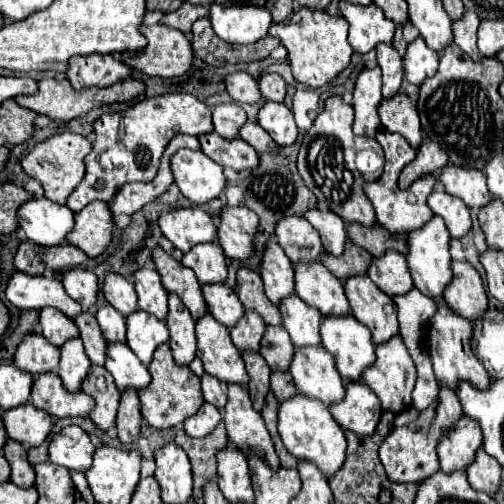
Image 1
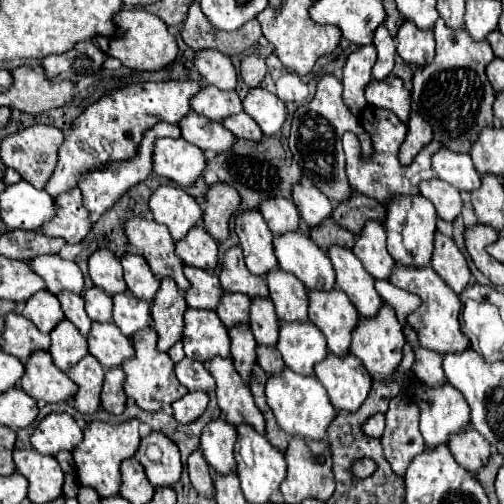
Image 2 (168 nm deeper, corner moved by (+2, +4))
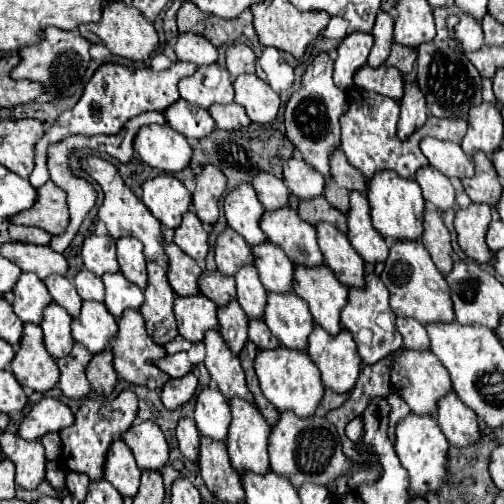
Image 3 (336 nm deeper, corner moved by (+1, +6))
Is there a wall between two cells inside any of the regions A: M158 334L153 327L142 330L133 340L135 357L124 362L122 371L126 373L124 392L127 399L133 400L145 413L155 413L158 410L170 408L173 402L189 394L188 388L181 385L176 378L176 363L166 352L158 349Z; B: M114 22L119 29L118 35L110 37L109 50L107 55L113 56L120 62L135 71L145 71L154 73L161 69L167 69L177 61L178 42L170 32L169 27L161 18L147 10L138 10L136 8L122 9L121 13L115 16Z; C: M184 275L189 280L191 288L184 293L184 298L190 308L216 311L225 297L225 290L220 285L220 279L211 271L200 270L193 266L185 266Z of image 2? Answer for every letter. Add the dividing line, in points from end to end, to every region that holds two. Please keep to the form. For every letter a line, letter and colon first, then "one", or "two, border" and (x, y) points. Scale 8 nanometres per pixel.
A: one
B: one
C: one

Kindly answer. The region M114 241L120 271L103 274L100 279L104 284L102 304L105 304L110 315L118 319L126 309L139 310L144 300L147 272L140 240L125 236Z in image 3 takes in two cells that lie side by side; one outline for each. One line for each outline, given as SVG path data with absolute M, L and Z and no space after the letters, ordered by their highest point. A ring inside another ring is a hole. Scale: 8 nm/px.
M134 236L117 238L114 241L117 262L123 276L139 288L144 289L147 284L147 272L143 244Z
M121 271L103 274L100 279L104 284L102 304L115 319L126 309L139 310L144 300L143 289L126 279Z

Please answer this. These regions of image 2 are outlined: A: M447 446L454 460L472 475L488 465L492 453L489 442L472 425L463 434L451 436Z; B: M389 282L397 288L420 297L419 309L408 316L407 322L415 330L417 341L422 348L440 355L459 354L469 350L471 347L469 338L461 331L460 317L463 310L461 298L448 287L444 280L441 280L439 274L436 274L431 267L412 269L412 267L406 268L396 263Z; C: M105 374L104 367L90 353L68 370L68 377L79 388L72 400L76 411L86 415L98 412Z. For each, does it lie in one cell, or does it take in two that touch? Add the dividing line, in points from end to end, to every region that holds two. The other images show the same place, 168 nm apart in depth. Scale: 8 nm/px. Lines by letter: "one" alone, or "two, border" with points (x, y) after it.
A: one
B: one
C: one

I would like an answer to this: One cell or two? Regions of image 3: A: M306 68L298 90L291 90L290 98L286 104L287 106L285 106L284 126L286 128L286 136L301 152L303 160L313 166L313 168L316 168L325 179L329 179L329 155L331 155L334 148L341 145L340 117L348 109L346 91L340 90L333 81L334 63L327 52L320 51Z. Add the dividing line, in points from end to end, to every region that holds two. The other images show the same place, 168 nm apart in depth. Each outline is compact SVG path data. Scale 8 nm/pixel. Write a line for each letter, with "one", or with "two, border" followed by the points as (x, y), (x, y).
A: one

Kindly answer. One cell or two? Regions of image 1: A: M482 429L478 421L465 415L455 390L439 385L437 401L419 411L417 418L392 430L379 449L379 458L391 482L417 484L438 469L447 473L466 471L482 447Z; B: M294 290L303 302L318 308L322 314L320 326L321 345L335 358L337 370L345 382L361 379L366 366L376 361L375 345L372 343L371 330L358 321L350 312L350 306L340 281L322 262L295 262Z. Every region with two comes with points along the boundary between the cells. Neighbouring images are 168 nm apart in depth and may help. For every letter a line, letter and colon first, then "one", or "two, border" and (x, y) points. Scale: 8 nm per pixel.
A: two, border (464, 415), (444, 433), (436, 444), (437, 461), (440, 468)
B: two, border (351, 313), (337, 315), (323, 316)

